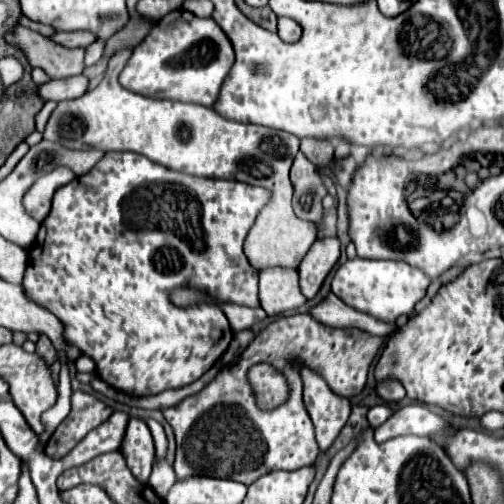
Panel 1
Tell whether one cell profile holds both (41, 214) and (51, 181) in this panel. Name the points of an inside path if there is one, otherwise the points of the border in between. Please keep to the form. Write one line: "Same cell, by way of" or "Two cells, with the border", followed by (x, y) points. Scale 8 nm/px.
Same cell, by way of (47, 205)

